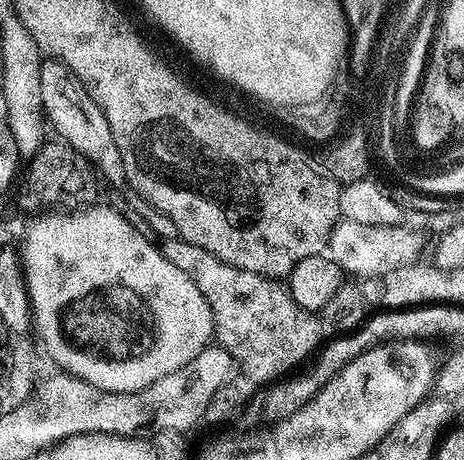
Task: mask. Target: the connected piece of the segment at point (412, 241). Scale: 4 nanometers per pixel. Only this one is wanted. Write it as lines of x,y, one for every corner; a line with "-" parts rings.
342,219
333,228
333,233
329,239
327,254
332,260
341,267
342,273
351,275
353,278
361,278
357,276
373,276
384,272
393,272
406,261
409,261
410,254
413,250
423,247
427,241
427,236
424,231
421,232
417,228
405,228
401,224
392,224
391,226
363,226
363,222
351,222
347,219

